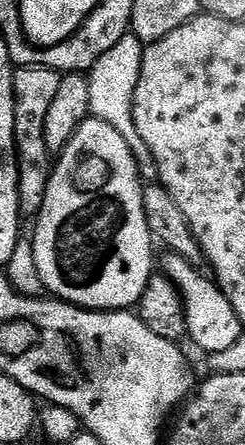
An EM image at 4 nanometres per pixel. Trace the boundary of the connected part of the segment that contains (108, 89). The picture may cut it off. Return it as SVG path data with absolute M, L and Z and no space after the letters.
M132 34L125 36L87 74L89 85L91 86L91 106L90 113L96 119L107 122L114 130L119 130L123 134L123 142L131 146L131 154L137 152L137 144L141 144L143 138L139 138L139 130L135 126L133 117L133 103L135 102L135 90L139 86L139 74L143 70L143 54L146 45L142 44L139 38Z

